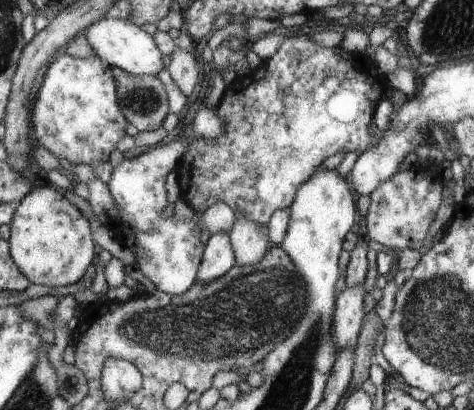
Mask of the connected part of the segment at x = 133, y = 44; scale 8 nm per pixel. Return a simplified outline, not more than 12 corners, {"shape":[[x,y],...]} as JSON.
{"shape":[[104,17],[84,39],[110,67],[158,75],[164,57],[152,35]]}

